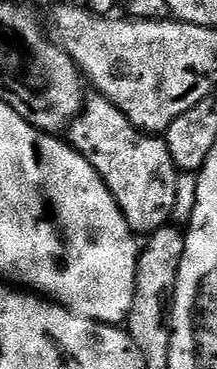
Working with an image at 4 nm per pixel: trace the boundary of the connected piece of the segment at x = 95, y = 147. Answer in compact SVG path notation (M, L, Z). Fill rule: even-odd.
M85 95L82 113L68 127L68 141L106 182L124 220L138 236L155 234L173 216L179 169L168 152L166 139L138 129L104 95Z

